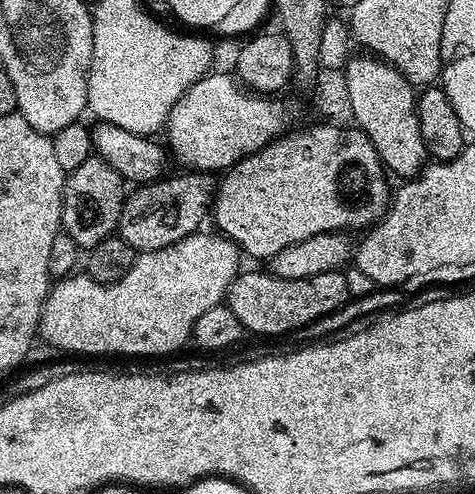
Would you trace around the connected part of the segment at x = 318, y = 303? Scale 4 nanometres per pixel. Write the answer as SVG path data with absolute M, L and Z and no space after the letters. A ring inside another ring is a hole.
M269 270L262 272L239 271L230 289L226 291L225 305L240 318L243 329L247 333L255 332L258 336L282 336L285 332L294 332L297 328L306 328L325 316L330 316L345 300L348 300L350 291L346 285L346 278L342 272L316 274L316 278L276 278Z

